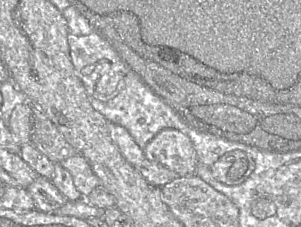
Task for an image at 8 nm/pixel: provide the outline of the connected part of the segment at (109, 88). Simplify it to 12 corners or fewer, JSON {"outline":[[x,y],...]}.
{"outline":[[97,32],[68,33],[93,108],[142,150],[167,128],[208,167],[230,141],[189,126]]}

